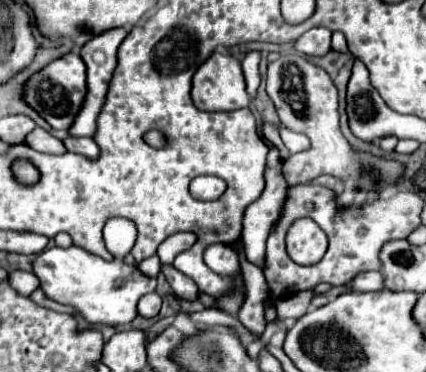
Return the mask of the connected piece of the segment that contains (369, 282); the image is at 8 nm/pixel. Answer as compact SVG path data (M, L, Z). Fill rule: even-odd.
M370 272L370 274L360 274L358 278L354 278L350 282L352 290L358 292L372 292L372 290L382 290L384 286L384 276L378 272Z

